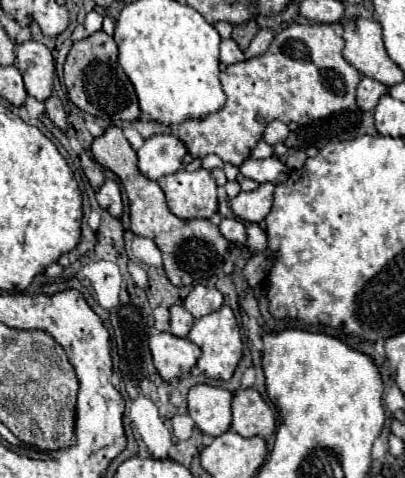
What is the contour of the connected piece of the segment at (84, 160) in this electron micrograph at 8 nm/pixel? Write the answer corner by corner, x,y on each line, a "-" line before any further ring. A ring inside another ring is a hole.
81,152
81,168
83,168
89,184
93,186
93,190
99,190
105,182
105,174
101,170
101,164
95,162
89,152

